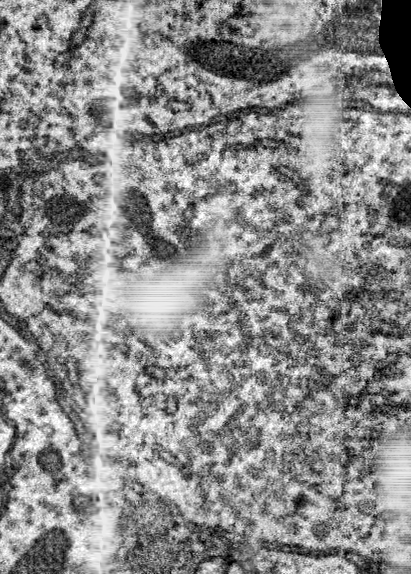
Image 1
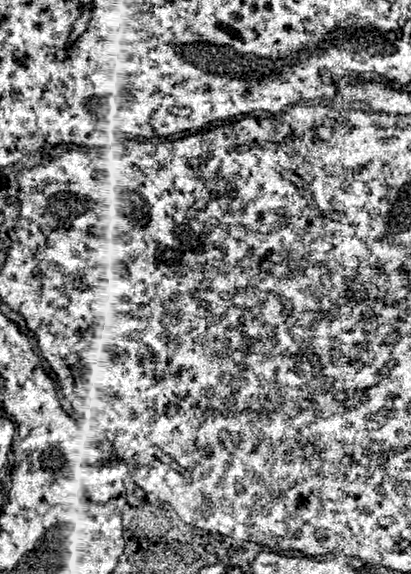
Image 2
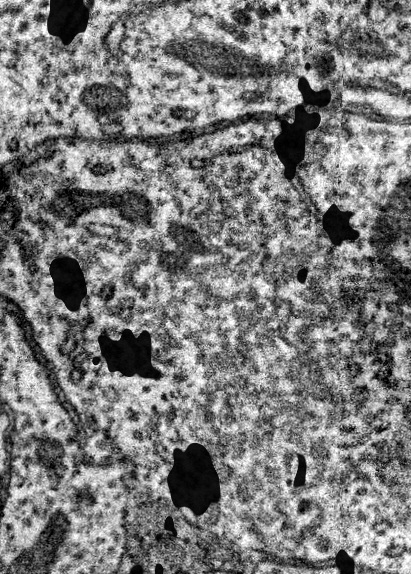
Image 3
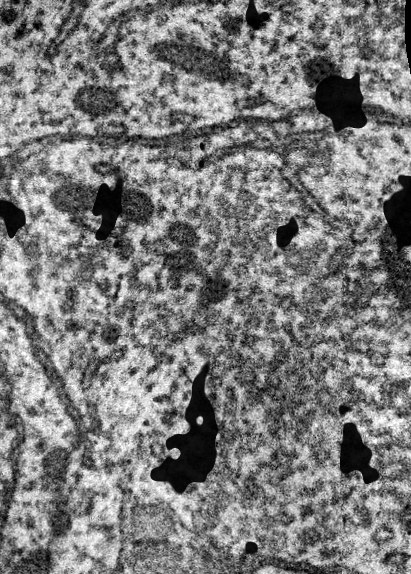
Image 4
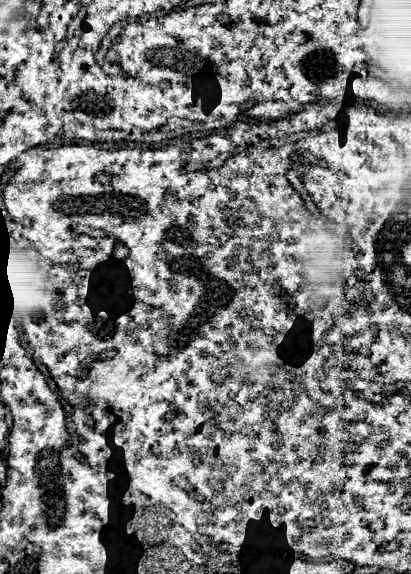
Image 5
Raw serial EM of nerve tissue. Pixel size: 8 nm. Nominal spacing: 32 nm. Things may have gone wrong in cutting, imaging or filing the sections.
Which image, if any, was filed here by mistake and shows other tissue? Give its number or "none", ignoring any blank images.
none

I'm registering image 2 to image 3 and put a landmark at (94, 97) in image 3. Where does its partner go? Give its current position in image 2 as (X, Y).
(96, 106)

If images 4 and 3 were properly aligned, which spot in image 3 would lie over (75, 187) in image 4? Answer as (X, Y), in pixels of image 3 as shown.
(76, 192)

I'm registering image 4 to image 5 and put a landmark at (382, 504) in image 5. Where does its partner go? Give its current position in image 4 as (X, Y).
(386, 516)

